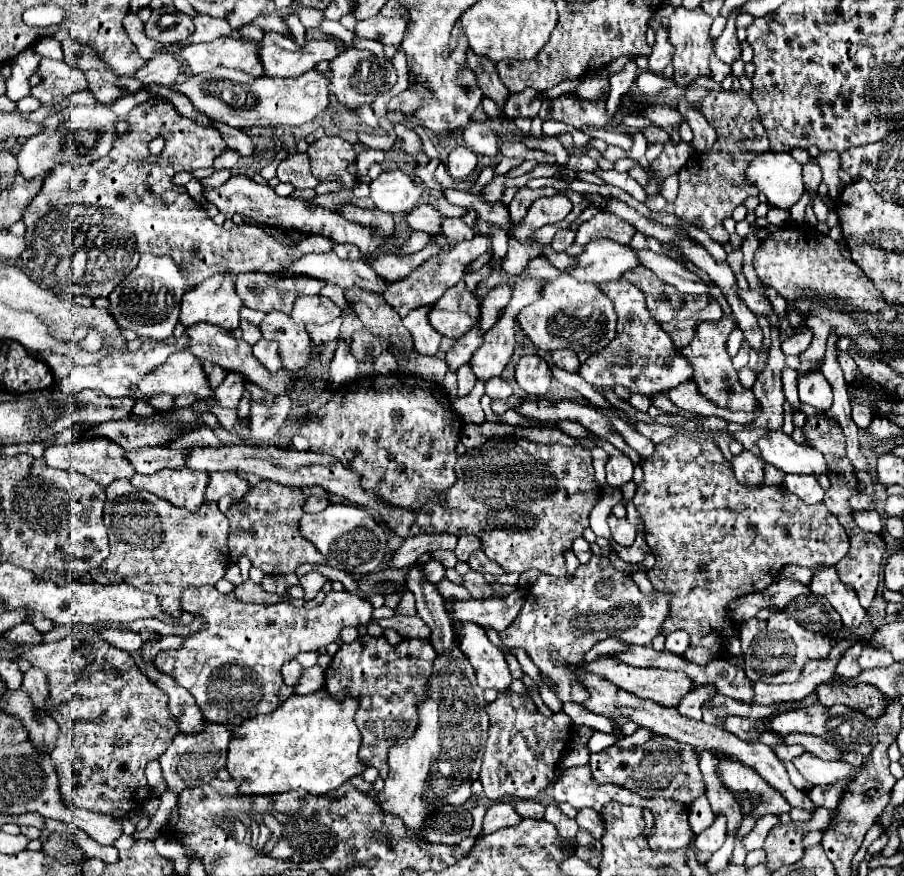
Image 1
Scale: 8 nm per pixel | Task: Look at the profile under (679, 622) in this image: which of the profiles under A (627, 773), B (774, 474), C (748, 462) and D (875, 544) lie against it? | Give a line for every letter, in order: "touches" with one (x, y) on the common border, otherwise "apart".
A: apart
B: touches (771, 485)
C: touches (739, 481)
D: touches (842, 558)

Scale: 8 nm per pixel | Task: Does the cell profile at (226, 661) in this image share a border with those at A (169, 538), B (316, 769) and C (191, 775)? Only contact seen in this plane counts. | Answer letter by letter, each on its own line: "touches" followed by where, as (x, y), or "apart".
A: touches (192, 585)
B: touches (257, 715)
C: touches (219, 723)

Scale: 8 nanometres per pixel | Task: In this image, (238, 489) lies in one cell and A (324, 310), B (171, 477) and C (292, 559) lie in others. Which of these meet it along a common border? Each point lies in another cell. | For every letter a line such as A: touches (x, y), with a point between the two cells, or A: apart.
A: apart
B: touches (205, 487)
C: touches (244, 494)

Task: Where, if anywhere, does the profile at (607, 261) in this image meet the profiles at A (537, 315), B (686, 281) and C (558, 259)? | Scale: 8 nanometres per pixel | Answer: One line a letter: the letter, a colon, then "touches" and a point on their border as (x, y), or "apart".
A: touches (582, 281)
B: touches (638, 257)
C: touches (572, 264)

